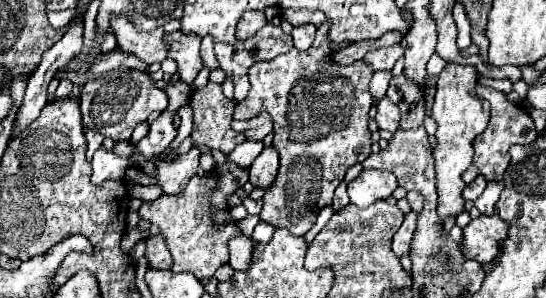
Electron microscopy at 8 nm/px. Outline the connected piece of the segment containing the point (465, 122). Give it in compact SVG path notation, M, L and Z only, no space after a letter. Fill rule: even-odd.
M447 63L437 79L437 95L431 109L431 117L437 121L437 145L433 147L435 157L435 171L437 171L437 193L439 193L439 207L437 213L441 219L449 215L459 215L465 211L463 199L463 179L461 173L471 165L473 159L473 139L485 131L489 123L489 103L479 99L475 93L477 85L477 69L473 65L461 63Z

